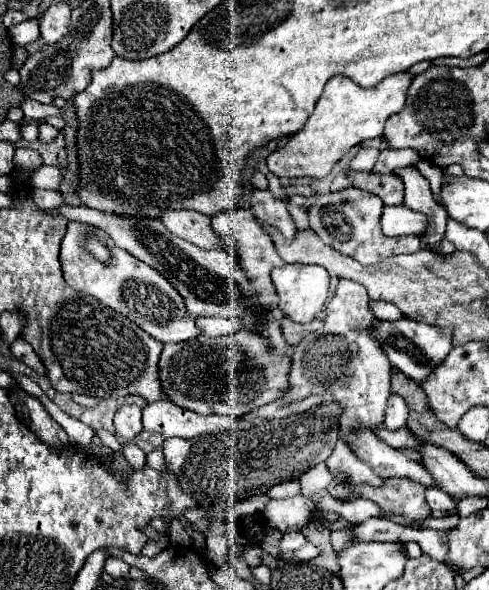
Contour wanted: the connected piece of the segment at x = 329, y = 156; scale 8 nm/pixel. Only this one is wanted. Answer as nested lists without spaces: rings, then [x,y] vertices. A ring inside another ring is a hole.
[[[408,73],[390,75],[372,89],[362,89],[348,77],[332,79],[330,83],[326,83],[324,93],[318,99],[314,113],[310,115],[306,125],[298,133],[294,133],[284,147],[268,155],[268,171],[276,177],[326,177],[332,167],[348,153],[348,149],[382,135],[386,119],[402,111],[410,83],[412,79]]]

